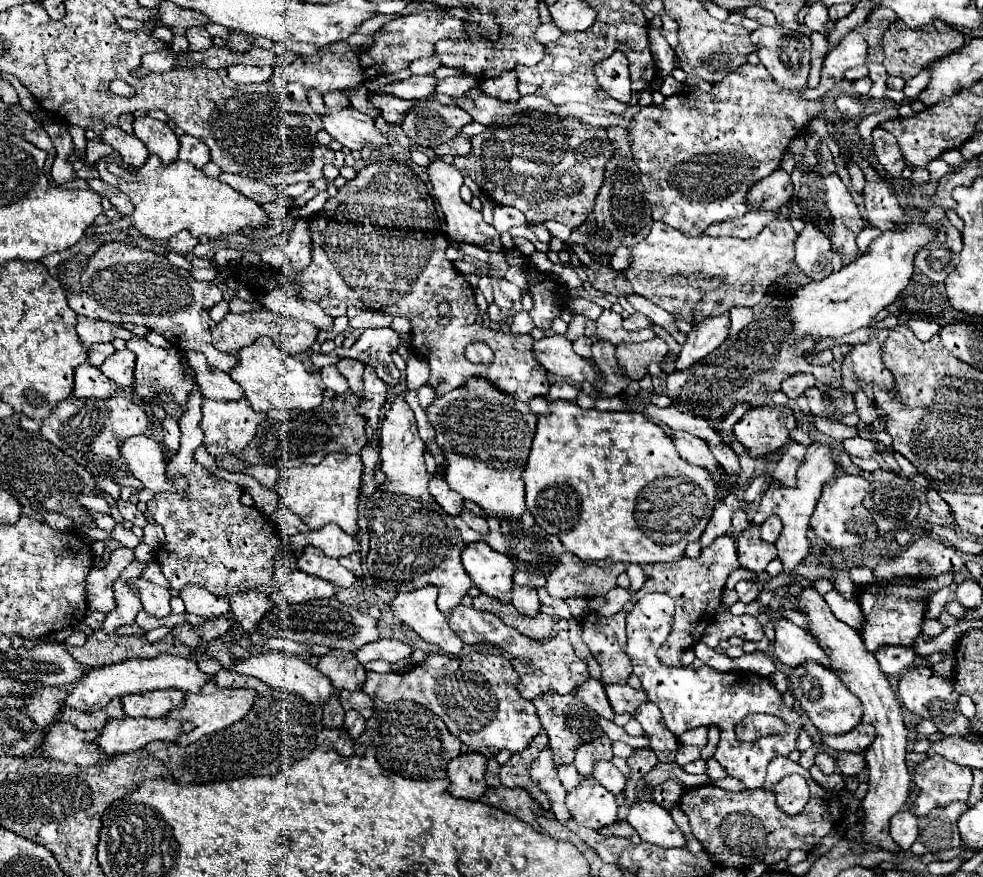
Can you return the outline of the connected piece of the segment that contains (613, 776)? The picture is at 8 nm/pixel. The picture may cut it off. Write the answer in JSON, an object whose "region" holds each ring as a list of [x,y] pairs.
{"region":[[[596,761],[596,765],[594,765],[594,779],[600,783],[600,785],[604,785],[610,793],[620,793],[622,789],[624,789],[624,785],[626,785],[626,779],[624,779],[624,775],[610,763],[610,761]]]}

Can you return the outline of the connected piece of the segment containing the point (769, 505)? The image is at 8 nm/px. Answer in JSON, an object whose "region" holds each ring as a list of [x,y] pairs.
{"region":[[[814,443],[814,445],[808,447],[806,459],[798,467],[798,475],[796,475],[796,485],[794,487],[784,487],[782,483],[772,483],[764,491],[764,495],[760,499],[758,513],[754,515],[752,523],[762,525],[770,515],[778,515],[782,519],[782,523],[784,523],[782,537],[778,537],[778,541],[774,545],[778,549],[780,561],[784,563],[784,571],[792,571],[808,555],[808,549],[810,549],[810,543],[808,543],[808,521],[810,521],[814,505],[816,505],[816,501],[818,501],[818,497],[822,493],[824,483],[834,477],[834,471],[836,471],[836,461],[834,461],[834,453],[830,451],[830,447],[824,445],[824,443]]]}

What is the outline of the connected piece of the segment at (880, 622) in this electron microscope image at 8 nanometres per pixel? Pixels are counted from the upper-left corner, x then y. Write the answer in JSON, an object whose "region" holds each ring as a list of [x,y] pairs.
{"region":[[[942,573],[938,577],[922,577],[922,579],[904,577],[900,583],[884,581],[884,583],[858,587],[856,599],[860,601],[860,609],[864,613],[864,627],[860,629],[860,635],[862,635],[866,649],[870,649],[874,653],[876,649],[888,647],[888,645],[912,647],[916,637],[922,631],[930,595],[938,593],[942,587],[950,585],[952,581],[954,581],[954,573]]]}

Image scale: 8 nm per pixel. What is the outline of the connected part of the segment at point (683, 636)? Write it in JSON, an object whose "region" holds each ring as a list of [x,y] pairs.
{"region":[[[728,535],[718,537],[710,547],[702,549],[700,557],[696,557],[696,559],[682,557],[680,561],[674,561],[674,563],[652,563],[652,565],[644,567],[644,571],[646,571],[646,583],[636,593],[634,599],[640,599],[650,589],[650,591],[666,593],[666,595],[670,595],[676,601],[672,633],[670,633],[668,641],[664,643],[664,647],[668,647],[668,649],[660,651],[660,661],[664,665],[680,667],[682,665],[680,663],[682,653],[686,649],[694,647],[702,639],[704,629],[712,623],[714,613],[716,613],[716,609],[720,605],[722,589],[724,589],[724,583],[726,583],[728,575],[734,569],[738,569],[738,567],[740,567],[740,563],[738,563],[738,555],[736,555],[736,543]]]}

